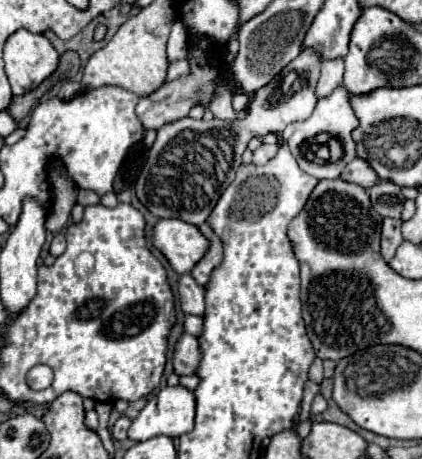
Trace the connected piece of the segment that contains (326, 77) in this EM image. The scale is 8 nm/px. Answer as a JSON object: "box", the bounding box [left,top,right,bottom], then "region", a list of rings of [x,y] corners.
{"box":[316,59,344,97],"region":[[[330,59],[322,63],[320,79],[316,85],[316,97],[328,97],[338,85],[342,85],[342,73],[344,73],[344,61],[342,59]]]}

